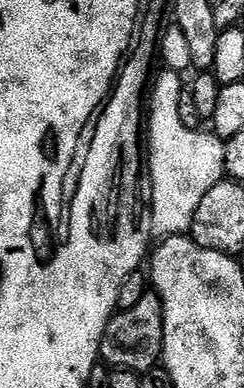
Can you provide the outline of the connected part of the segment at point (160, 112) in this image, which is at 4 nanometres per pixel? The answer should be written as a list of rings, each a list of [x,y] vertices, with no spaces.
[[[162,69],[160,73],[154,77],[147,100],[147,157],[151,178],[150,230],[152,239],[155,240],[186,235],[190,231],[197,206],[216,182],[225,176],[225,142],[213,132],[207,134],[205,130],[189,130],[178,115],[178,103],[181,102],[181,94],[185,90],[184,77],[171,69]]]

